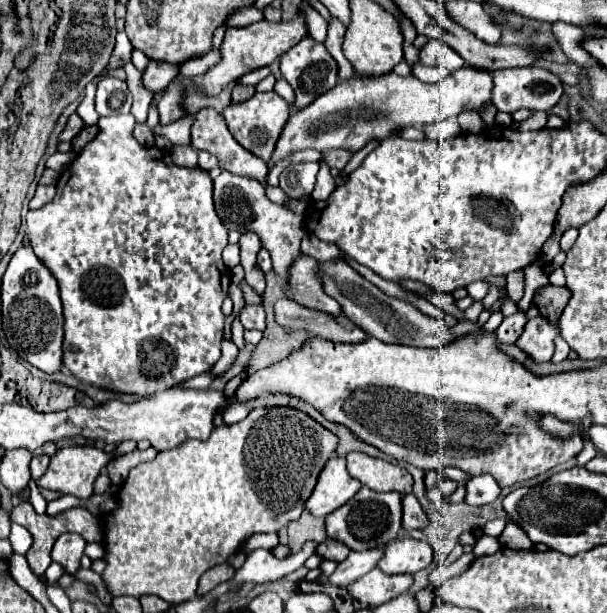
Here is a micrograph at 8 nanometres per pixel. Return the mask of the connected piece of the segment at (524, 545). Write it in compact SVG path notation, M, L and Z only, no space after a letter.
M513 521L507 523L505 531L499 535L499 543L501 543L503 547L517 549L517 551L529 551L529 549L533 549L531 539L529 539L525 533L521 533L519 525L515 525Z

